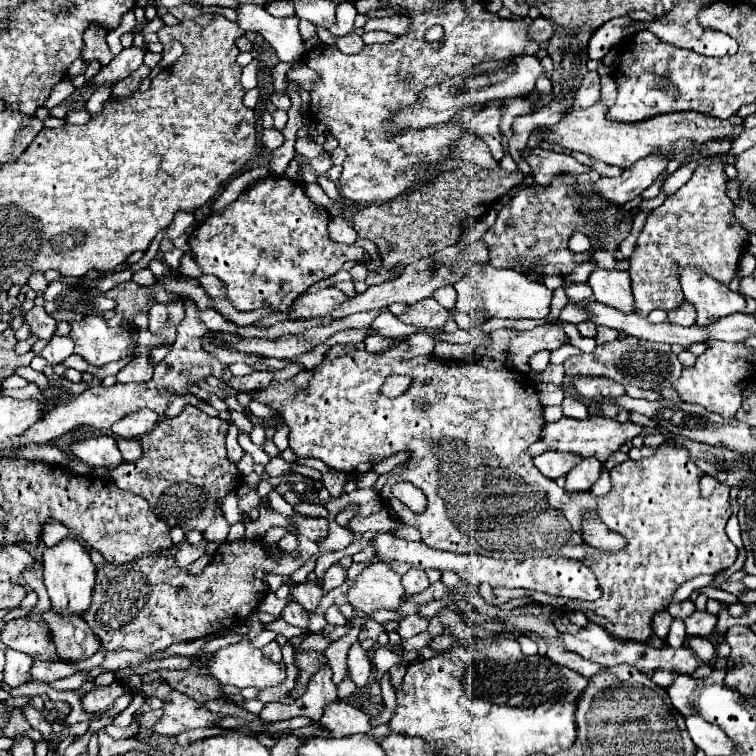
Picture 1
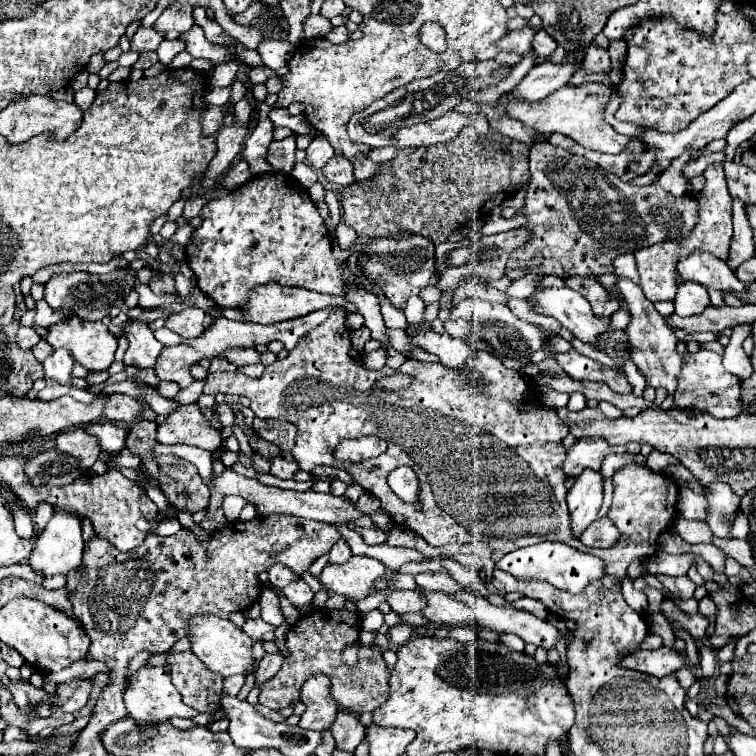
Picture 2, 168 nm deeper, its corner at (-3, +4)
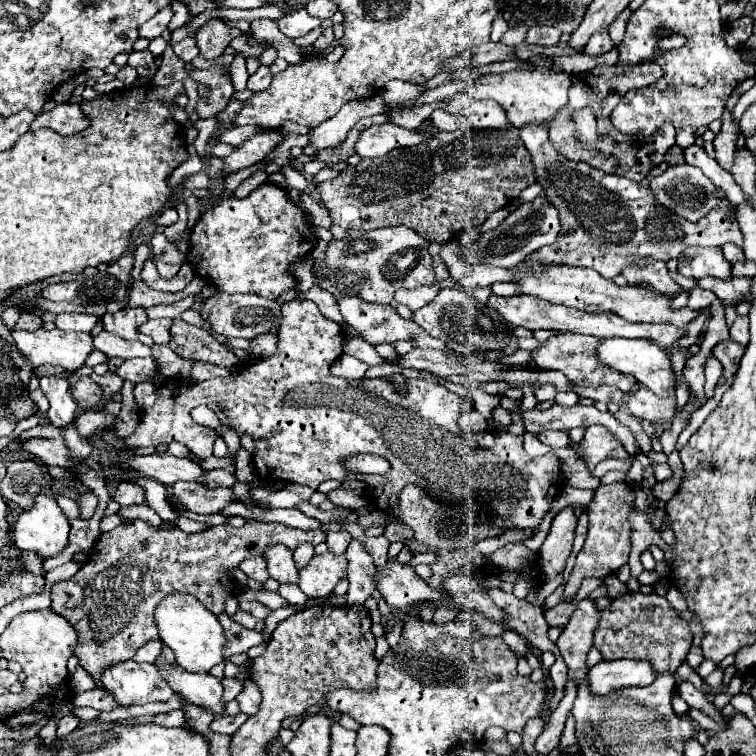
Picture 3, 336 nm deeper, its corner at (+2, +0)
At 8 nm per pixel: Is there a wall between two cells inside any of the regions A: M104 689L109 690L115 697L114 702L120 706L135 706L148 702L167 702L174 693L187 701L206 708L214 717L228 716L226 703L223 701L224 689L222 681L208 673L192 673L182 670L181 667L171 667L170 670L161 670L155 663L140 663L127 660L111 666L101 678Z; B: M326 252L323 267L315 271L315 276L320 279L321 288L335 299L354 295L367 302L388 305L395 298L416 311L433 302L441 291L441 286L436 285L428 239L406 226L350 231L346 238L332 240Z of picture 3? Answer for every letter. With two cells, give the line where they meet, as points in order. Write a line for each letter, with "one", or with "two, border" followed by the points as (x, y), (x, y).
A: two, border (159, 668), (158, 672), (174, 692)
B: two, border (435, 285), (400, 288), (394, 294), (394, 297)

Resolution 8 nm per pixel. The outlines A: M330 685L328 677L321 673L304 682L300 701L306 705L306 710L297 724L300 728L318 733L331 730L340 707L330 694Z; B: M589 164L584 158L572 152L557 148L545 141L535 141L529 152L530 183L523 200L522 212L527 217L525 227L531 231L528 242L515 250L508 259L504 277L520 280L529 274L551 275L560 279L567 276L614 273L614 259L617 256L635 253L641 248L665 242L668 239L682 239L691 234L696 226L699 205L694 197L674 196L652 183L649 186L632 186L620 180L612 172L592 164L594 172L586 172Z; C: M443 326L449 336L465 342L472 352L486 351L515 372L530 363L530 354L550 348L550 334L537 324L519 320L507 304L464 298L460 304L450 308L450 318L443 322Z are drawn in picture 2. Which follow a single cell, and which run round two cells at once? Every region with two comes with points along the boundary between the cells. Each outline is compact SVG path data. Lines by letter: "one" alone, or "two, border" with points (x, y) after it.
A: one
B: one
C: one

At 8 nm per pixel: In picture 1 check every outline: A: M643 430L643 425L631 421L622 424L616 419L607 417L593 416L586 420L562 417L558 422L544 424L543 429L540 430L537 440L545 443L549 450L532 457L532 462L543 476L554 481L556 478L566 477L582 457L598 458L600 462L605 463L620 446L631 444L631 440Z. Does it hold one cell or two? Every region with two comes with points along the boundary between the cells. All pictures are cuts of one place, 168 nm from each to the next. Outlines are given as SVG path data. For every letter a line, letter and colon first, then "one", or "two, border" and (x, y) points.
A: two, border (549, 450), (576, 453), (581, 457)

